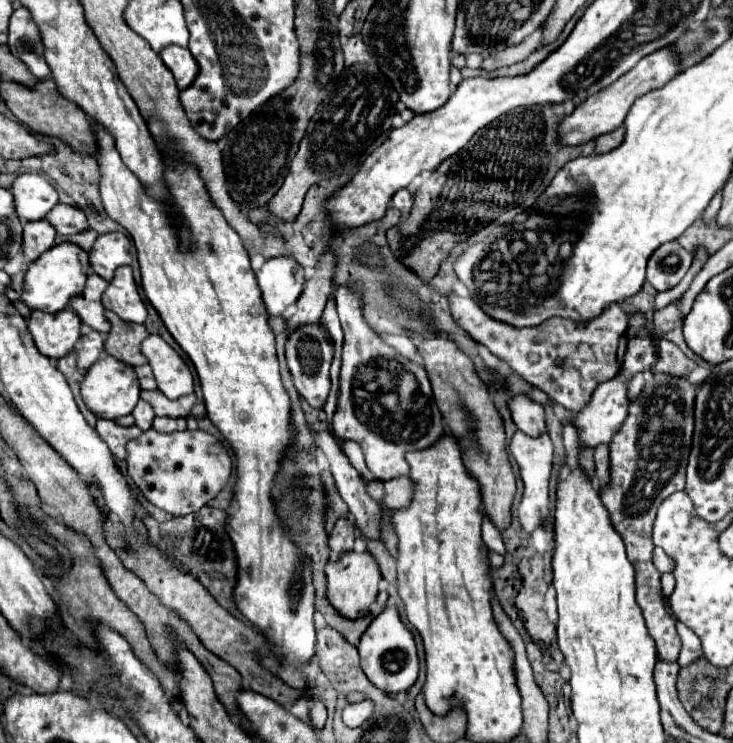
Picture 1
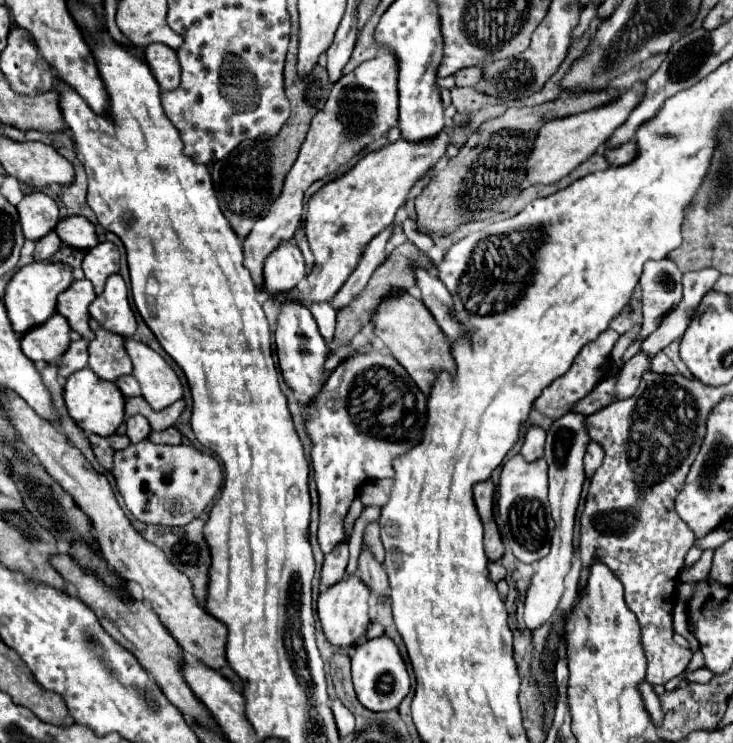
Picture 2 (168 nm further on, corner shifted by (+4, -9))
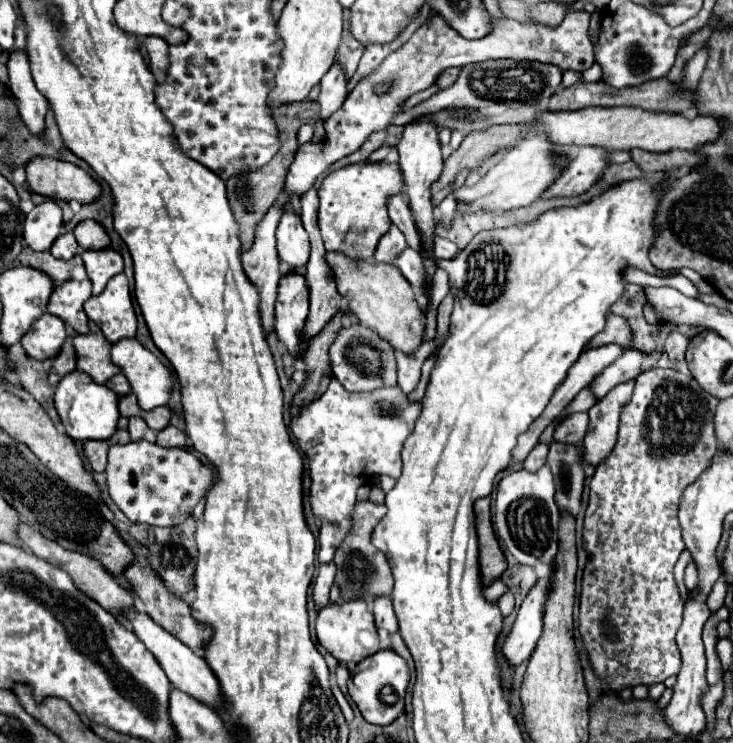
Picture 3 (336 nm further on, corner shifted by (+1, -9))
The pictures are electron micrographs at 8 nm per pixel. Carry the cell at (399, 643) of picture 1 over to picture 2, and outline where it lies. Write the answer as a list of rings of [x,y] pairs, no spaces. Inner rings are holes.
[[[381,636],[369,640],[355,648],[355,656],[351,658],[351,674],[357,700],[371,712],[389,712],[395,710],[401,700],[409,694],[409,674],[407,666],[389,636]]]

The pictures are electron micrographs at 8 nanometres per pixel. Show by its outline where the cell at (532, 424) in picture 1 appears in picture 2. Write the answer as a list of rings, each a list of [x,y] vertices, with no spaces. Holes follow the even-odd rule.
[[[531,426],[525,434],[525,442],[521,448],[521,456],[527,462],[535,462],[543,456],[543,446],[545,446],[545,432],[537,426]]]

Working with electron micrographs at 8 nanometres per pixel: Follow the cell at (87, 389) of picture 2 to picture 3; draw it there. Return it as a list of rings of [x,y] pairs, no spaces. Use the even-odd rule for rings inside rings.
[[[74,370],[60,380],[54,396],[54,404],[60,414],[60,420],[68,436],[74,440],[108,440],[116,432],[116,424],[120,418],[118,400],[120,396],[114,396],[110,388],[96,384],[86,372],[80,370]]]

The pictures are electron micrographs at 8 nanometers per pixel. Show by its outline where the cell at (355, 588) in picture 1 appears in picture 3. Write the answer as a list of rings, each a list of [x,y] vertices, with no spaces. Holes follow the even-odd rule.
[[[348,600],[342,604],[328,604],[318,612],[316,620],[316,636],[318,642],[342,664],[354,666],[366,656],[372,656],[380,650],[378,632],[374,626],[374,616],[364,600]]]

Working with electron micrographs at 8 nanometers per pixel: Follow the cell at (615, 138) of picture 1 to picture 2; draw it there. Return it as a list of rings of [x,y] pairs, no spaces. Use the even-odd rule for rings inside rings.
[[[631,140],[631,142],[627,142],[615,150],[607,150],[603,156],[607,160],[611,160],[611,166],[623,166],[637,156],[637,144]]]

